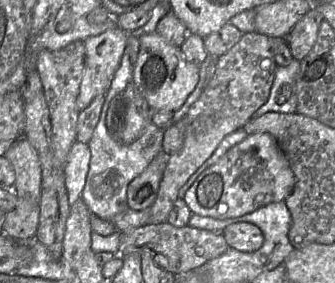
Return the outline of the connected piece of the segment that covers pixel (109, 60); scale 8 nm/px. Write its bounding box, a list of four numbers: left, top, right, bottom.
[77,25,128,111]

